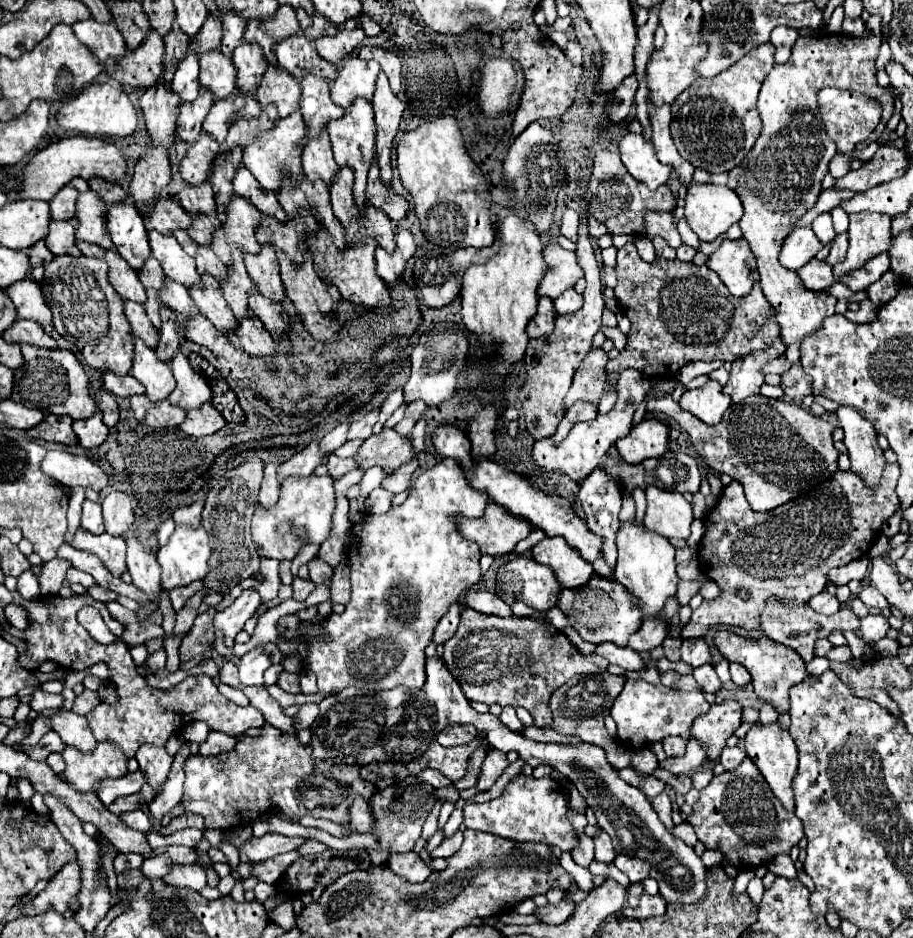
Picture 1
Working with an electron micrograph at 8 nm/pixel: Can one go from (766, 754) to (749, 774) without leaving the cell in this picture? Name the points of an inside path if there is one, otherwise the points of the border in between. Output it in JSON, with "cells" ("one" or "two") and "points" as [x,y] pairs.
{"cells":"two","points":[[747,758],[751,759],[757,766],[764,780],[769,784],[771,791],[781,801],[784,808],[794,810]]}

